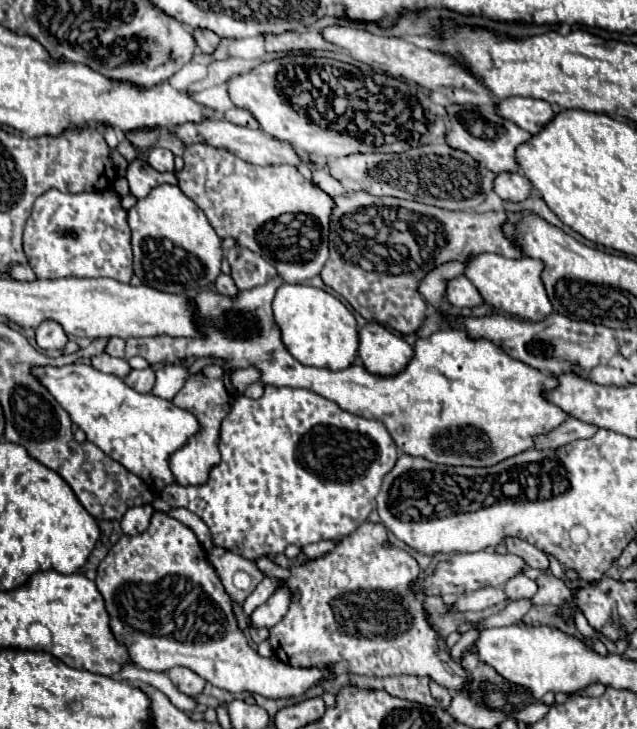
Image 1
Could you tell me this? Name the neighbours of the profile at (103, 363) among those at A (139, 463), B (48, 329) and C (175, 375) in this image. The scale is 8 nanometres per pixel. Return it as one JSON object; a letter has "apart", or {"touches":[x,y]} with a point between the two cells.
{"A":{"touches":[106,372]},"B":"apart","C":"apart"}

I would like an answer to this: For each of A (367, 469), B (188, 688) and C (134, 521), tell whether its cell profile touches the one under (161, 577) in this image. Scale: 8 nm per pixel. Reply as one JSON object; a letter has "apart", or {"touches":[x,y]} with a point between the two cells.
{"A":{"touches":[161,511]},"B":{"touches":[190,669]},"C":{"touches":[141,531]}}

